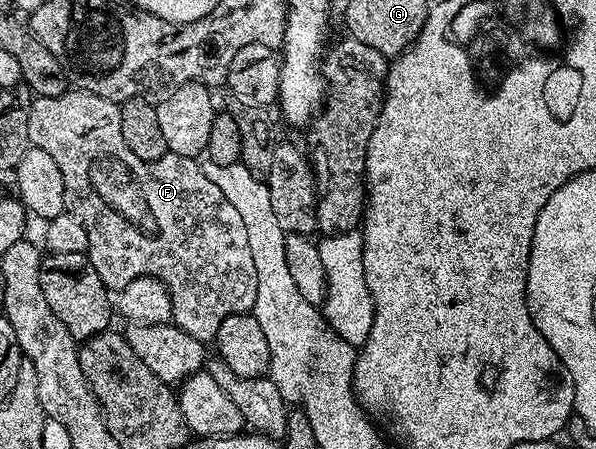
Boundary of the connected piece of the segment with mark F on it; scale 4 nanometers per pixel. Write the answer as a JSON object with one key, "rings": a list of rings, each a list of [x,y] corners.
{"rings":[[[81,87],[67,88],[65,93],[55,97],[35,96],[33,100],[34,102],[29,102],[27,111],[27,139],[33,148],[48,151],[48,155],[52,155],[52,159],[56,159],[56,167],[60,167],[60,175],[64,175],[66,212],[72,214],[76,219],[80,219],[80,223],[84,223],[84,227],[88,231],[86,253],[92,267],[96,267],[96,275],[100,275],[103,285],[107,290],[117,291],[123,289],[128,283],[132,283],[132,279],[154,277],[157,281],[162,281],[164,287],[170,292],[173,323],[168,325],[131,324],[130,330],[125,330],[124,333],[126,342],[130,344],[132,351],[136,351],[140,363],[144,363],[144,367],[148,367],[148,371],[152,371],[152,375],[156,375],[161,381],[167,383],[185,381],[193,373],[199,372],[208,360],[205,347],[198,341],[213,342],[214,336],[220,329],[220,323],[224,323],[224,319],[228,319],[228,315],[249,313],[256,303],[256,265],[252,263],[252,247],[248,247],[248,230],[244,228],[244,219],[240,219],[240,211],[236,211],[236,207],[232,203],[228,203],[224,191],[220,191],[220,187],[216,187],[216,183],[212,183],[212,179],[208,179],[208,175],[195,158],[181,157],[169,151],[155,161],[142,161],[137,158],[124,141],[123,132],[120,129],[121,111],[115,102]]]}

